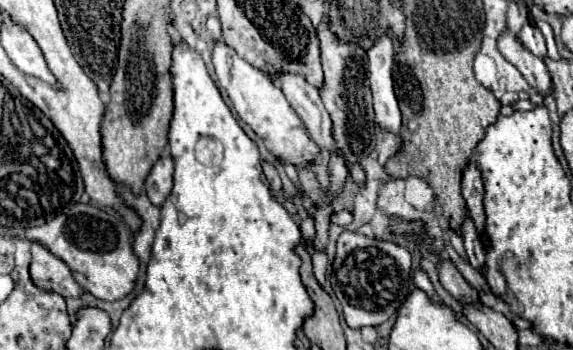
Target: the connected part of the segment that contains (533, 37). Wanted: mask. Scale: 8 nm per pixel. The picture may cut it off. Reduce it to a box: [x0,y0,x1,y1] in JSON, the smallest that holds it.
[516,25,546,59]

